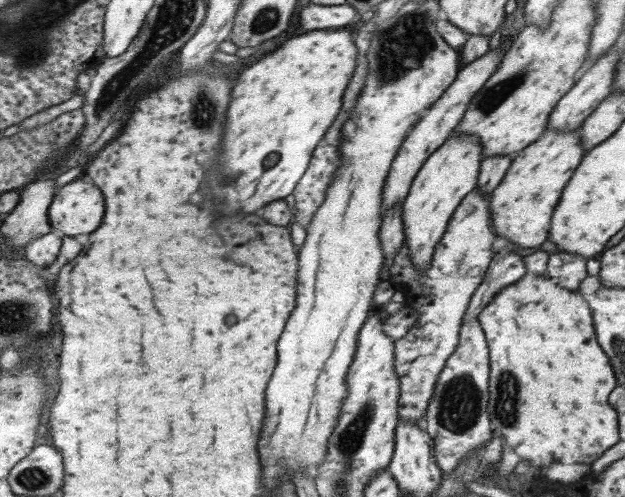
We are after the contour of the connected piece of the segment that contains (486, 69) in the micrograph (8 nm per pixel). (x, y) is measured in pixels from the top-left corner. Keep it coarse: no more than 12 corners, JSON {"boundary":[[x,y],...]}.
{"boundary":[[499,46],[463,67],[400,148],[383,191],[385,214],[462,122],[499,69]]}

